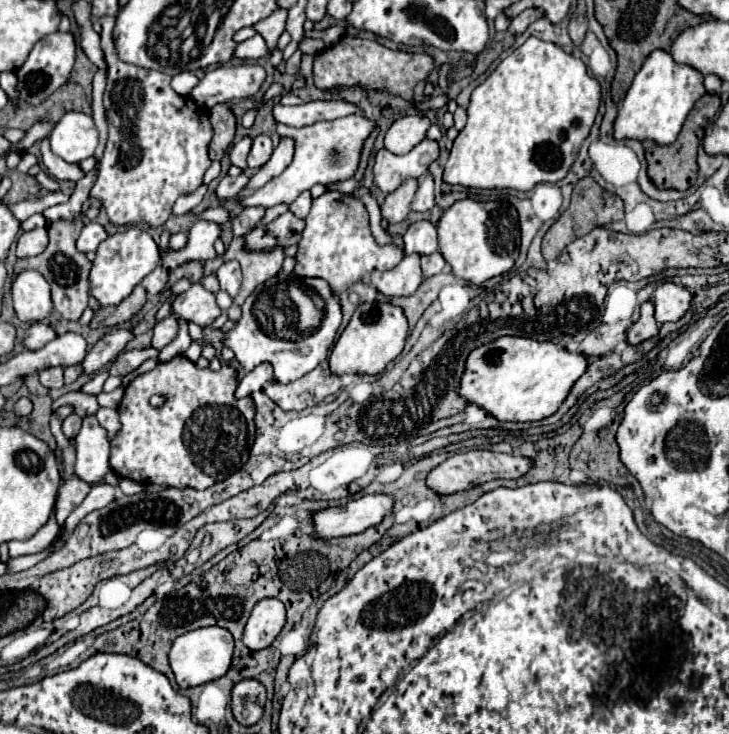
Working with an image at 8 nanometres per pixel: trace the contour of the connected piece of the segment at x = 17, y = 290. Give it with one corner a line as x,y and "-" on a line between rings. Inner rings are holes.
24,270
12,282
12,300
22,322
42,322
54,310
50,284
36,270

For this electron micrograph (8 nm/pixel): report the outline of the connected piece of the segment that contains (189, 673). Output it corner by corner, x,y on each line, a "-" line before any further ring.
220,626
198,628
198,630
178,636
170,650
170,666
176,676
178,686
192,688
192,686
200,686
200,684
206,684
206,682
212,682
212,680
224,676
232,662
232,648
234,648
232,634

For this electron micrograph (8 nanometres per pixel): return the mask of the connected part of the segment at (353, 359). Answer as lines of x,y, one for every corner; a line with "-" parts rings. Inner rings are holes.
364,302
356,308
352,320
340,334
330,354
330,370
334,374
380,374
398,358
408,336
408,320
400,306
392,302

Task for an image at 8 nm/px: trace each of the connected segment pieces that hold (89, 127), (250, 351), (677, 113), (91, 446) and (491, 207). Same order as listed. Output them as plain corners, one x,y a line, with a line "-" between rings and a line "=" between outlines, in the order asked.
66,112
50,132
50,146
56,156
70,164
90,158
98,146
98,130
92,116
=
306,278
304,284
310,286
310,288
314,288
314,290
322,296
322,300
324,300
324,304
326,304
326,306
324,306
324,322
320,322
320,328
318,328
314,334
310,334
310,336
306,336
306,338
298,338
298,340
272,338
272,336
268,336
268,334
260,328
260,324
258,324
258,320
256,320
256,316
254,316
254,312
252,312
252,306
250,306
250,304
244,304
244,306
242,306
242,318
240,318
240,322
236,322
236,326
226,334
226,340
224,340
224,344
234,350
236,360
240,362
240,366
242,366
244,370
250,372
250,370
254,370
260,362
270,362
270,364
274,366
274,378
276,378
278,382
286,384
286,382
292,382
292,380
302,378
304,374
312,372
320,362
324,362
324,360
328,358
328,352
330,352
330,346
332,346
332,342
334,342
336,330
338,330
340,324
342,324
340,298
330,290
328,282
322,280
322,278
=
654,50
642,68
638,70
626,98
620,104
618,118
614,122
614,138
634,138
634,140
654,140
656,144
672,144
696,100
706,92
704,74
692,66
674,62
672,54
666,50
=
86,416
76,442
76,466
74,476
88,484
98,484
106,472
110,472
108,464
108,448
110,442
106,438
106,430
98,424
96,416
=
464,198
454,202
438,222
440,252
452,266
454,276
482,284
484,280
508,272
520,252
518,212
510,202
478,202

